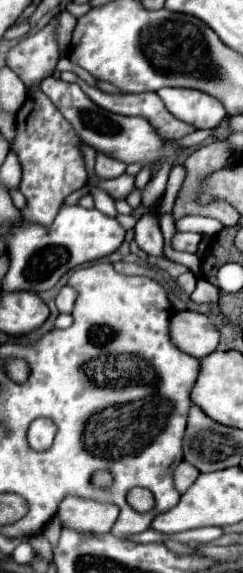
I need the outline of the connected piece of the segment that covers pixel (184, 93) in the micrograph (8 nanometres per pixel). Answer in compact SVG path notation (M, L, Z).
M166 87L158 91L166 109L180 121L194 125L196 129L218 127L226 117L226 111L218 99L204 95L202 91Z

